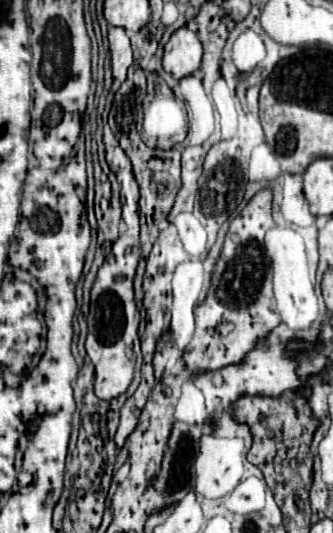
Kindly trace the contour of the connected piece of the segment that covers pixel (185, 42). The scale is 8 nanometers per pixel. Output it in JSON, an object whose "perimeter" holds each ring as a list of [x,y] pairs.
{"perimeter":[[[182,27],[172,33],[170,41],[164,47],[164,71],[172,73],[176,79],[182,79],[194,73],[202,61],[202,45],[194,31]]]}

